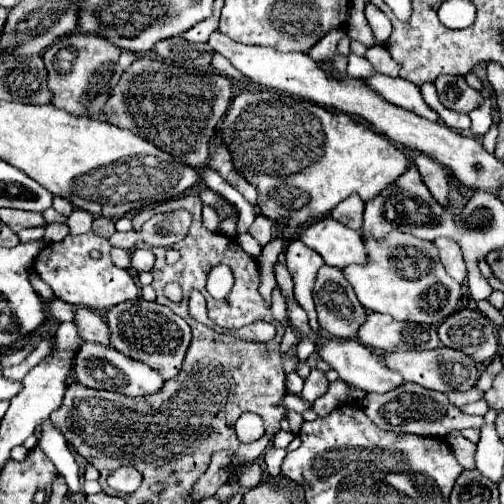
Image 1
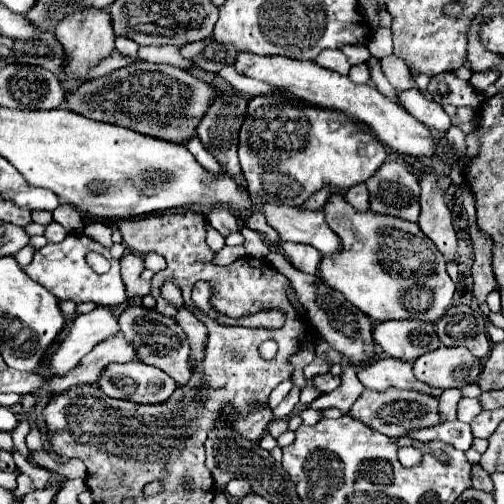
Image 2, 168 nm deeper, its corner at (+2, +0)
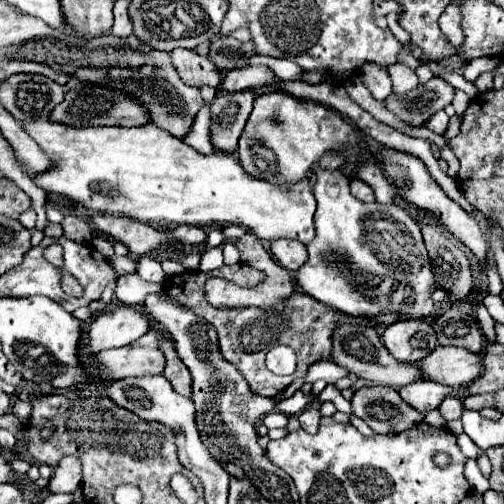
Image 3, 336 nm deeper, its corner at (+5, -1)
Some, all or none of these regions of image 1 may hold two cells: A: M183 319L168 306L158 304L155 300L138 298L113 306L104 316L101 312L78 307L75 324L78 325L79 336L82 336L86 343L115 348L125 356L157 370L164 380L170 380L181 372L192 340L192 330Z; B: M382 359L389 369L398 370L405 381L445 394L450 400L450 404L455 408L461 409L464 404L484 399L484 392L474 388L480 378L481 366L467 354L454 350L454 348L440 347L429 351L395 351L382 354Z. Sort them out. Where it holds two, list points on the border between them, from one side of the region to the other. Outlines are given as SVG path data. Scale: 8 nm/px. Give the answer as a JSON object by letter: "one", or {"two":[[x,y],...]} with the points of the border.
{"A":{"two":[[104,315],[109,329],[110,346]]},"B":{"two":[[473,388],[453,390],[445,394]]}}

